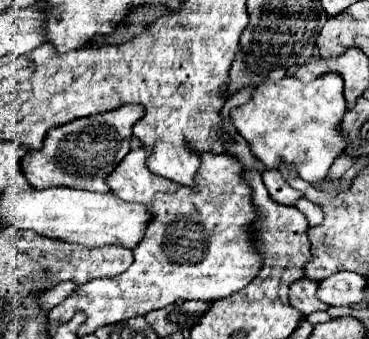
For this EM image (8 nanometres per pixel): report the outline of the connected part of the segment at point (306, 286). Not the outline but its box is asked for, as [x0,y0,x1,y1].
[290,277,328,315]

